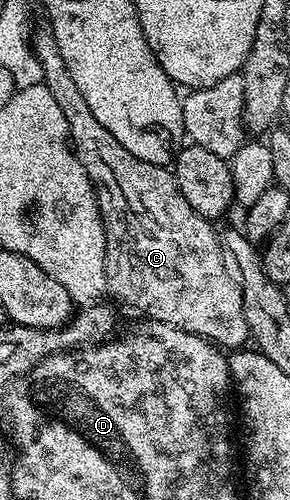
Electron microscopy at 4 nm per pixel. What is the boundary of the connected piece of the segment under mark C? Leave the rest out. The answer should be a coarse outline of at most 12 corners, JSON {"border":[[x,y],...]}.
{"border":[[32,48],[104,216],[107,294],[239,348],[239,278],[168,167]]}

